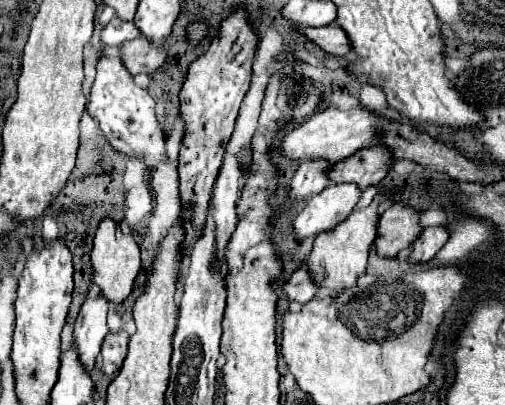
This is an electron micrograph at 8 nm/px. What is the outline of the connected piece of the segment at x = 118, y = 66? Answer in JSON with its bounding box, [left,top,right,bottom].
[87,54,165,168]

